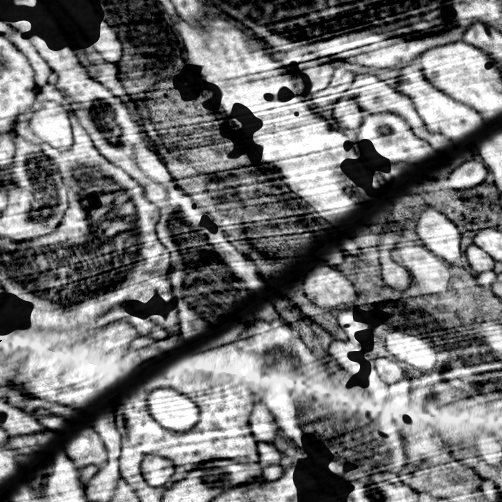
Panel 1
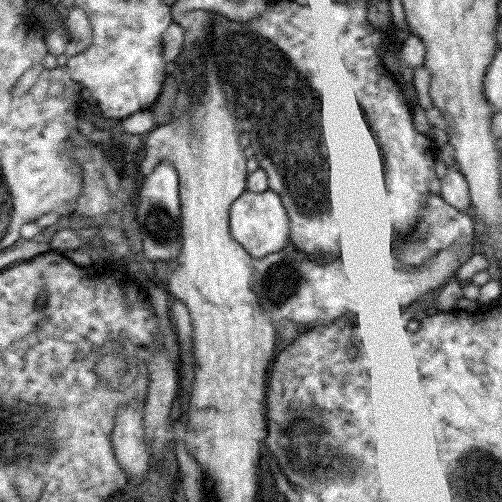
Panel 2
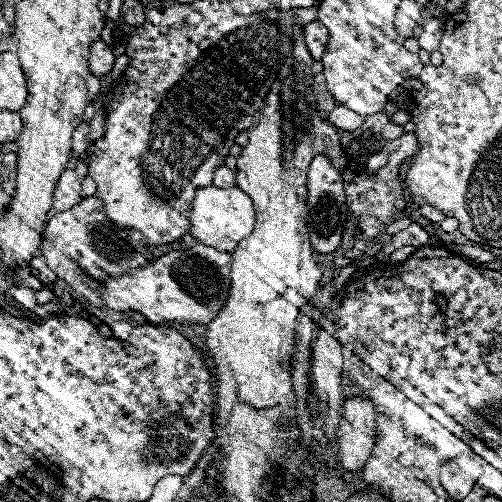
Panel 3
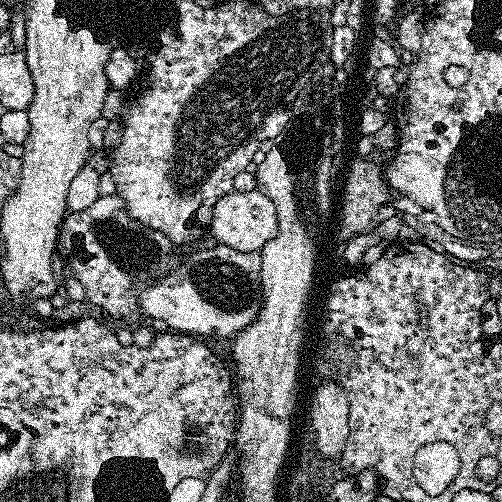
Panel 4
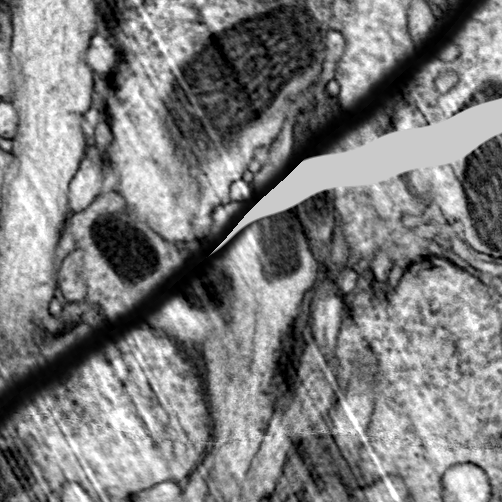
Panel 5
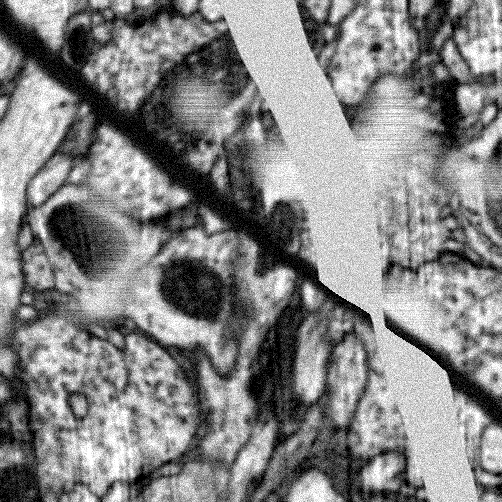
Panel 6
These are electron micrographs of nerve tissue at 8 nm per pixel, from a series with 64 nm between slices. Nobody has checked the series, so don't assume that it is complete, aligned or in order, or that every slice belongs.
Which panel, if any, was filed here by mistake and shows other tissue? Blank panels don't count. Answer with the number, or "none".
1

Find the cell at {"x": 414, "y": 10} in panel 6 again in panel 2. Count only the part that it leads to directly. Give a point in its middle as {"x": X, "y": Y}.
{"x": 78, "y": 23}

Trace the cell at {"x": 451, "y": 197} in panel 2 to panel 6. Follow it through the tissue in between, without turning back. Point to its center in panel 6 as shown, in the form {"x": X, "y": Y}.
{"x": 50, "y": 178}

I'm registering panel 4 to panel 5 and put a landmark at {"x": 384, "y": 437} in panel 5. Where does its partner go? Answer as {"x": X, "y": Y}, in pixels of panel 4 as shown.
{"x": 362, "y": 426}

